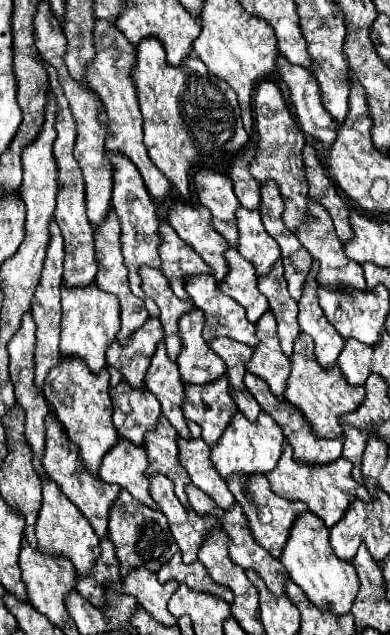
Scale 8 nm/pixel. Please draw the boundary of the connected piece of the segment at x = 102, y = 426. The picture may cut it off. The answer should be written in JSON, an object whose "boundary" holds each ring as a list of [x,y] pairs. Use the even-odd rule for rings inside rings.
{"boundary":[[[72,356],[72,358],[60,358],[58,366],[54,366],[46,376],[42,388],[46,400],[54,406],[58,420],[66,428],[66,434],[72,438],[74,444],[78,444],[80,456],[92,474],[98,472],[102,456],[118,440],[118,432],[114,430],[112,424],[112,402],[108,398],[108,386],[110,386],[108,368],[96,374],[88,370],[84,360]]]}

